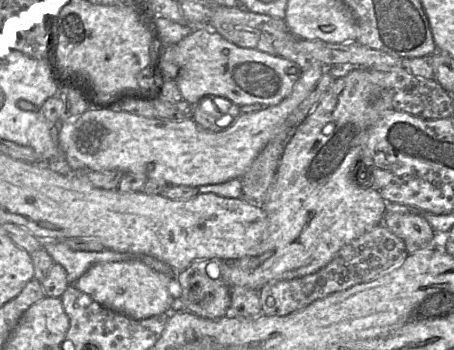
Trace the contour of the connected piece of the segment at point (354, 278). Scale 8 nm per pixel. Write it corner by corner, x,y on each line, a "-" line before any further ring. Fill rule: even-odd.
377,225
344,246
334,258
319,271
288,280
271,281
258,291
261,313
267,316
286,316
299,311
316,300
345,291
365,283
399,266
409,255
403,240
386,226

